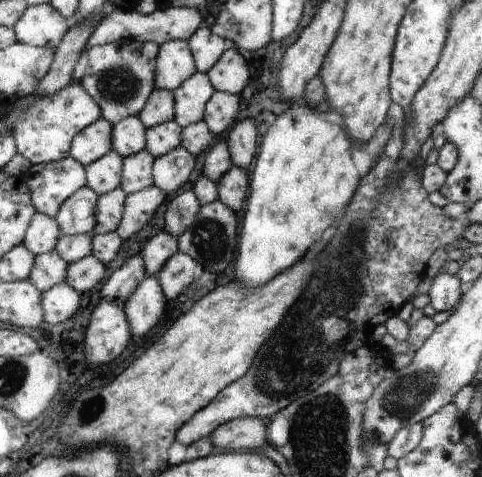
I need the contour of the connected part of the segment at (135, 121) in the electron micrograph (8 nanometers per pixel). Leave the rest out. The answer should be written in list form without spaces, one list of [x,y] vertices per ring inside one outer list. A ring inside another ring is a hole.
[[[130,116],[113,125],[113,150],[124,158],[146,148],[146,125],[139,116]]]

